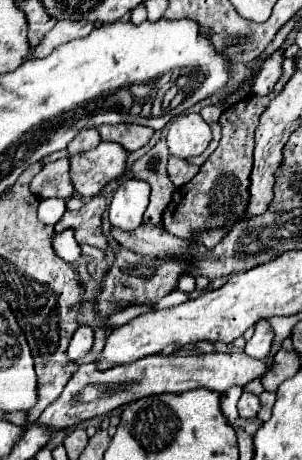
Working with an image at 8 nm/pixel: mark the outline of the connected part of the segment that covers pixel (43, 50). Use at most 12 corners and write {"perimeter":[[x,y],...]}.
{"perimeter":[[56,22],[34,48],[44,58],[60,44],[84,38],[92,22]]}

